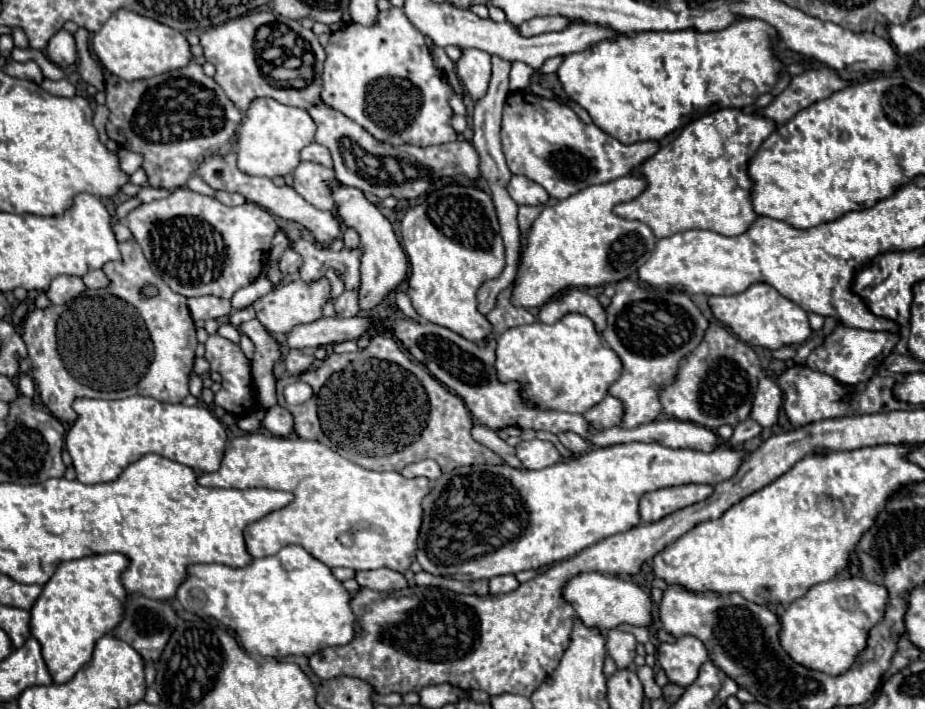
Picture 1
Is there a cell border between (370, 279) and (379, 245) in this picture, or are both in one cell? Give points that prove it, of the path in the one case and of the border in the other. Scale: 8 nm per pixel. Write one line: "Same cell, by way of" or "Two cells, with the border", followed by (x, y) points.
Same cell, by way of (369, 268)

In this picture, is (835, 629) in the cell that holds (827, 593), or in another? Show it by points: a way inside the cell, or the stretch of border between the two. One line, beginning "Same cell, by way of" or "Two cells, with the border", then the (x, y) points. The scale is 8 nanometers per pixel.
Same cell, by way of (833, 611)

